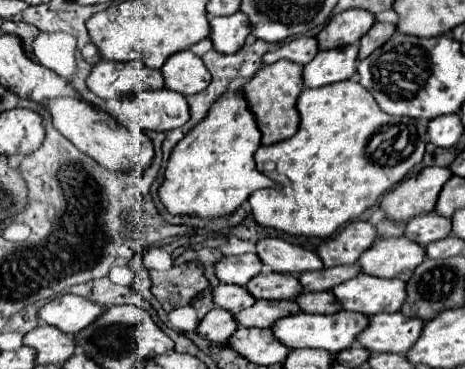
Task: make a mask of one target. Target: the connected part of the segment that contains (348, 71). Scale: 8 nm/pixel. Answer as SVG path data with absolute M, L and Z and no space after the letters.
M358 44L318 52L312 62L304 66L302 82L306 88L320 88L340 80L348 80L356 72Z

